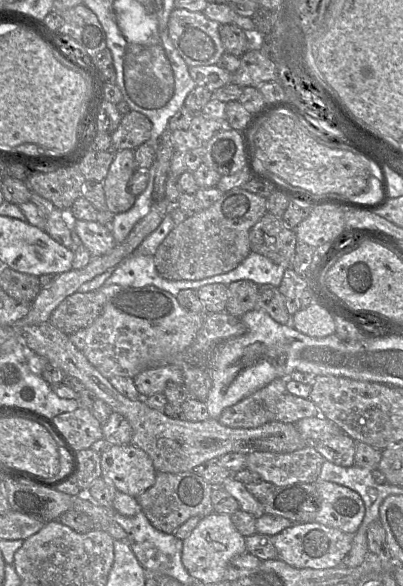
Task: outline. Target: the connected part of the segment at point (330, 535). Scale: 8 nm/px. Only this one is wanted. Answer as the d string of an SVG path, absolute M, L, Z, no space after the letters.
M315 521L294 524L272 536L272 541L277 551L277 558L288 565L298 569L326 569L340 565L351 548L353 534L344 533Z

